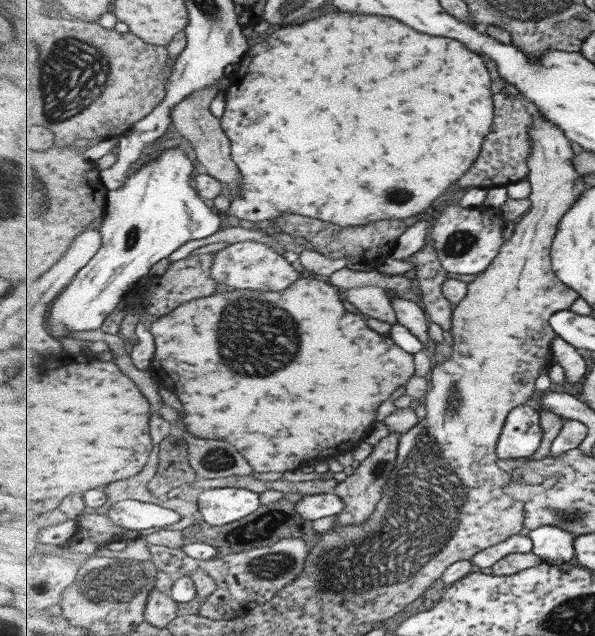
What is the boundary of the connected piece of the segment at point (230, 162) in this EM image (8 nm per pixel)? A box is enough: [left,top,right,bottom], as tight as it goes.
[172,86,243,187]

